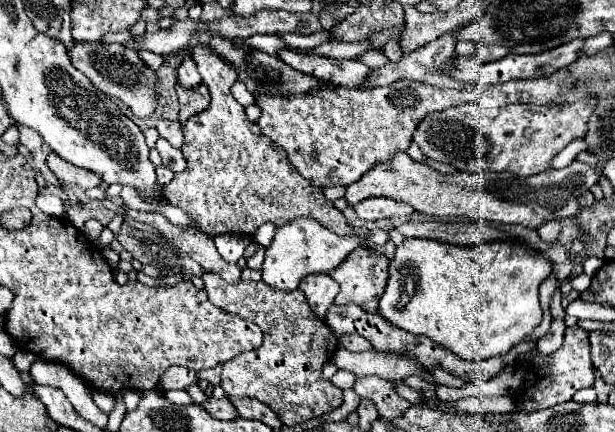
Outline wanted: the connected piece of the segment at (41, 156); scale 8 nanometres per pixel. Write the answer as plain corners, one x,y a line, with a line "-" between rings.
19,125
19,133
21,133
21,145
29,149
29,153
33,155
33,161
35,161
35,165
37,165
37,169
39,169
43,178
63,190
63,185
47,166
47,155
51,153
49,145
45,145
45,141
29,127

